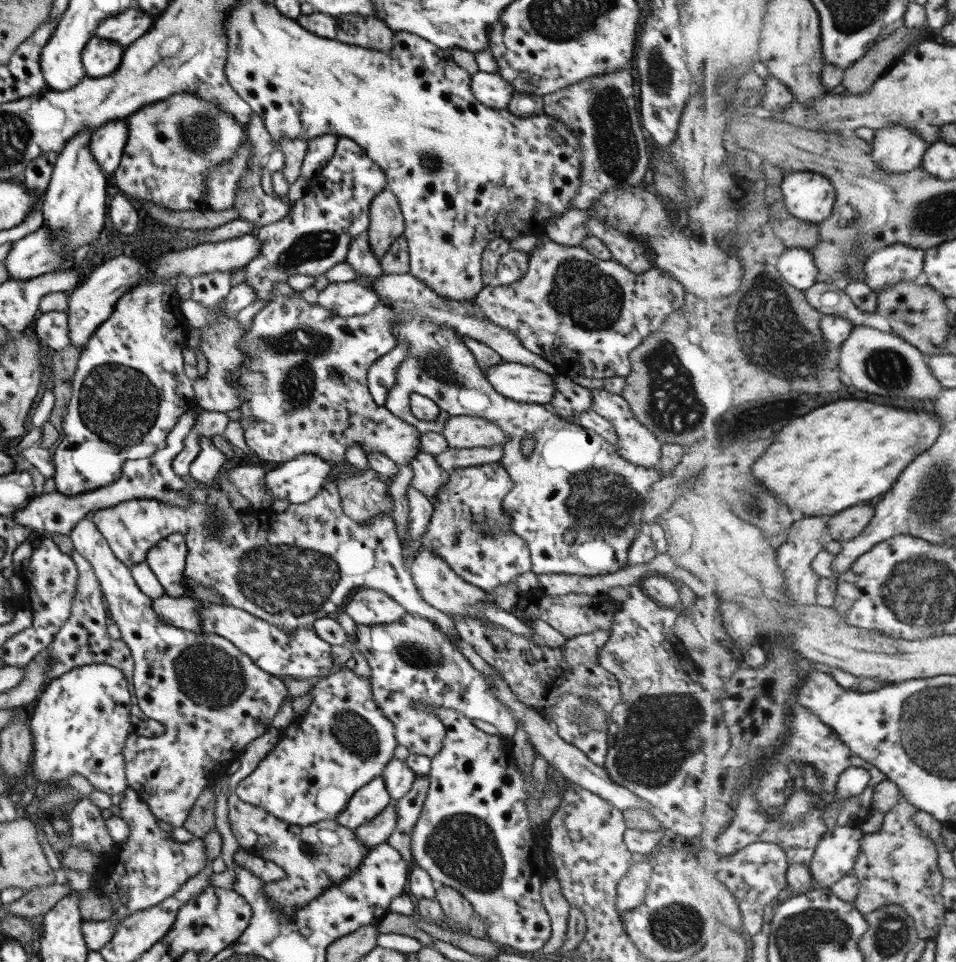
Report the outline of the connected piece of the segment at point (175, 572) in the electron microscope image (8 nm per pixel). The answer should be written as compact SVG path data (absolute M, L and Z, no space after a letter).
M173 533L155 543L145 555L145 562L163 587L164 594L181 597L186 546L180 534Z

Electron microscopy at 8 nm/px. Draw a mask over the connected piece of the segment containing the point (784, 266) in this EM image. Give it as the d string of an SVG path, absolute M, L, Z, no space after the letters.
M786 248L778 260L778 271L800 291L809 291L821 278L811 250Z

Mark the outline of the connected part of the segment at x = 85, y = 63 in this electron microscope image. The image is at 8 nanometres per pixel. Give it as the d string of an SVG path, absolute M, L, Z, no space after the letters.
M92 36L81 51L81 64L87 77L99 78L117 70L125 48L117 43Z

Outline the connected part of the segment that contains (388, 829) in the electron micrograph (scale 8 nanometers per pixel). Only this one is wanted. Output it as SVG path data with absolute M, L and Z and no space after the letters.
M394 802L387 804L375 818L365 824L360 824L353 834L361 842L363 848L373 849L379 844L385 843L389 834L393 833L397 820L395 820Z

